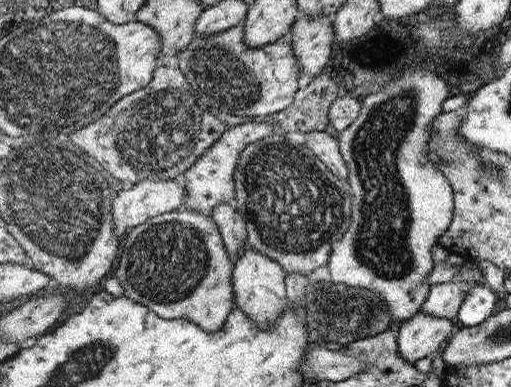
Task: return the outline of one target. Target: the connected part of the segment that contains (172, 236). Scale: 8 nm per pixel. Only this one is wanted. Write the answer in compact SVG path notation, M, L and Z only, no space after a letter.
M183 208L150 217L125 239L114 276L126 296L164 319L189 319L205 331L220 330L233 309L233 263L212 216Z

